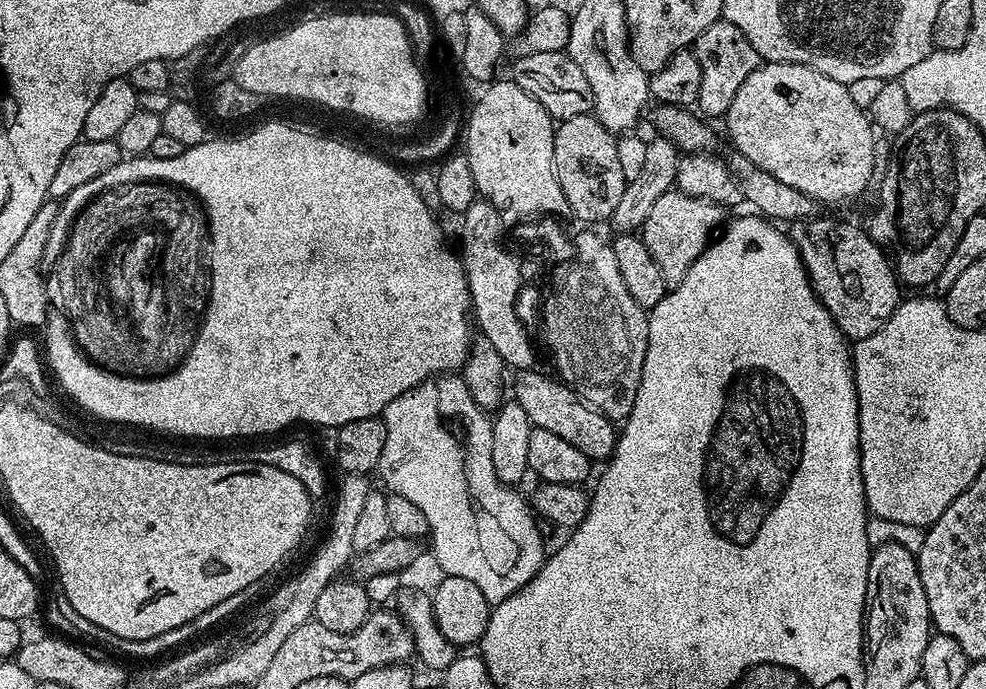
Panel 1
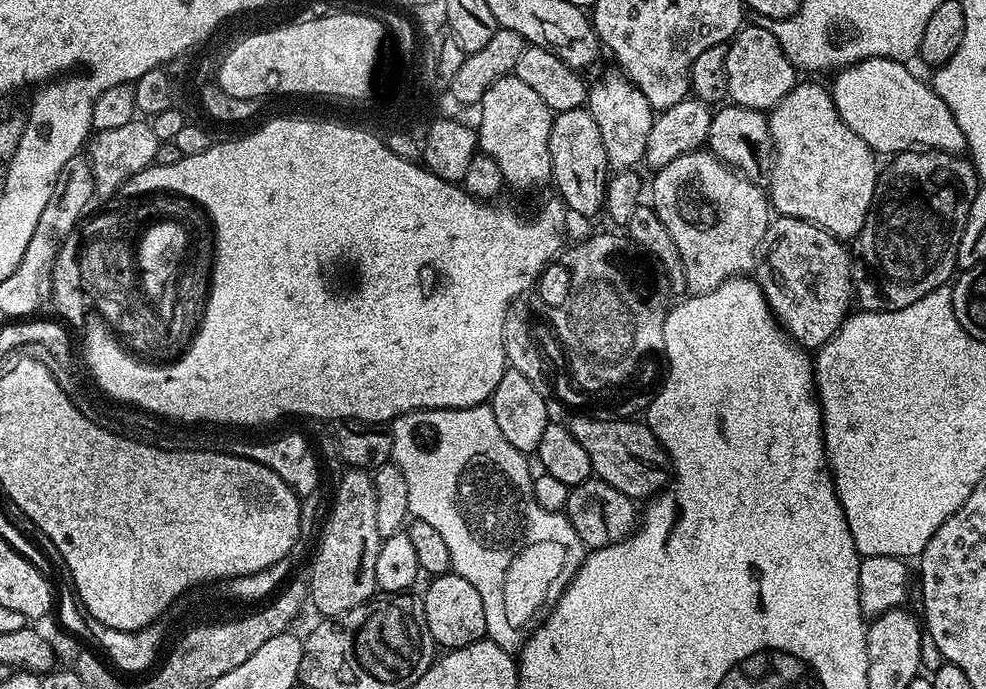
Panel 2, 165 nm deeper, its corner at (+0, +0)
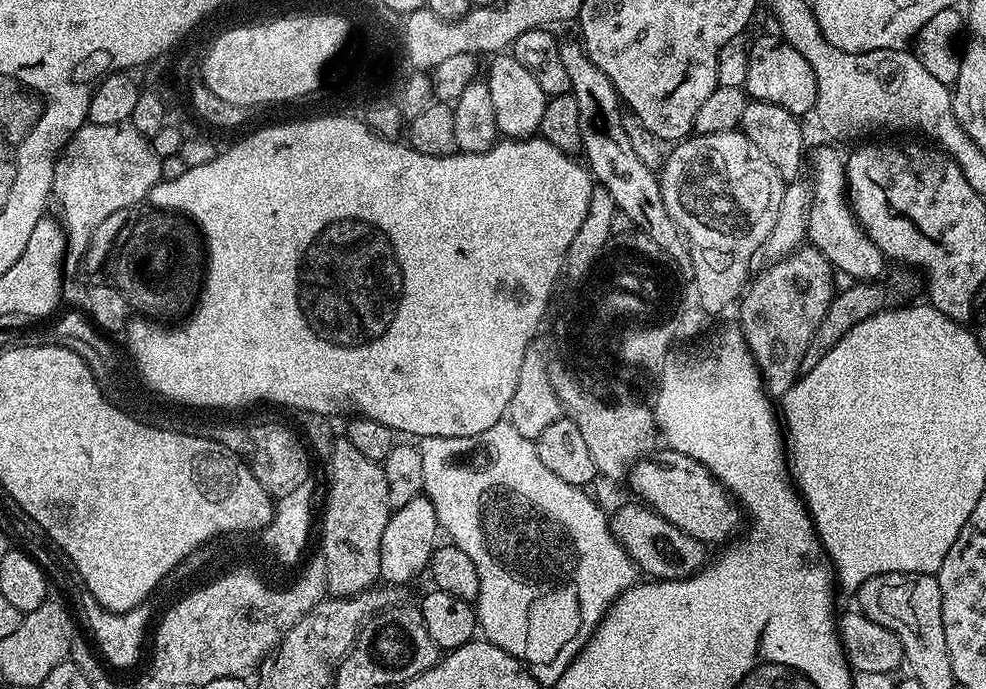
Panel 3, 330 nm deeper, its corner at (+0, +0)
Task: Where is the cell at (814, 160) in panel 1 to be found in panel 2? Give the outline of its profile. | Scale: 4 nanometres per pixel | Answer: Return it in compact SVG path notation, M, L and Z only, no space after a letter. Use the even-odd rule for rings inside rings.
M798 82L778 102L775 108L767 113L768 129L772 135L772 151L774 159L770 173L772 192L770 188L770 204L781 216L802 218L806 222L816 224L826 229L837 240L851 241L862 230L866 222L866 214L872 205L878 164L877 153L872 151L838 114L832 101L831 91L820 84L804 84Z

